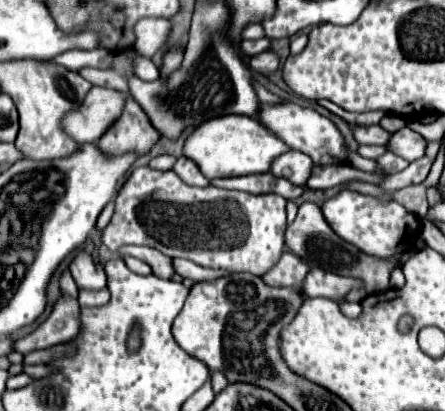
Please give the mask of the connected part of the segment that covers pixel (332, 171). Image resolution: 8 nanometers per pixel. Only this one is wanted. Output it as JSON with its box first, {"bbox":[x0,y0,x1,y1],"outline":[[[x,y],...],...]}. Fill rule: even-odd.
{"bbox":[306,164,383,190],"outline":[[[314,164],[312,172],[310,172],[310,180],[306,182],[306,186],[312,188],[312,190],[328,190],[328,188],[334,188],[338,184],[357,180],[379,185],[382,183],[383,177],[356,170],[348,164],[338,164],[338,166],[334,166],[334,164],[326,164],[326,166]]]}

